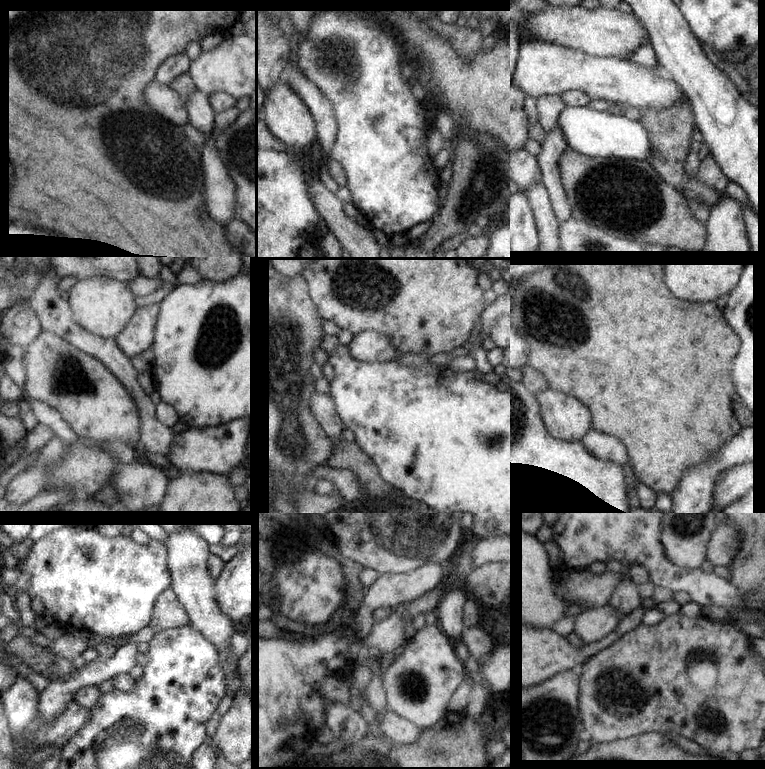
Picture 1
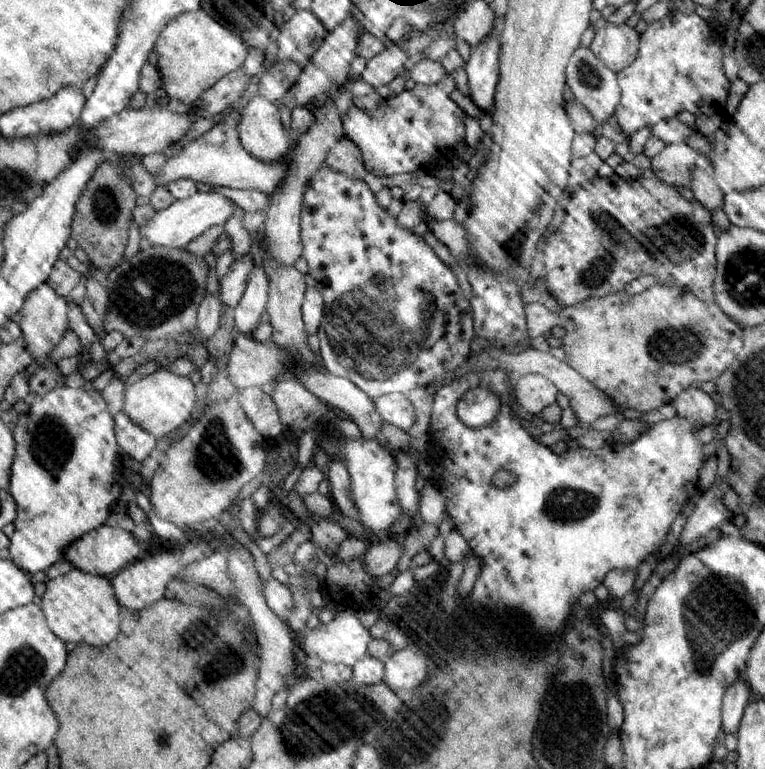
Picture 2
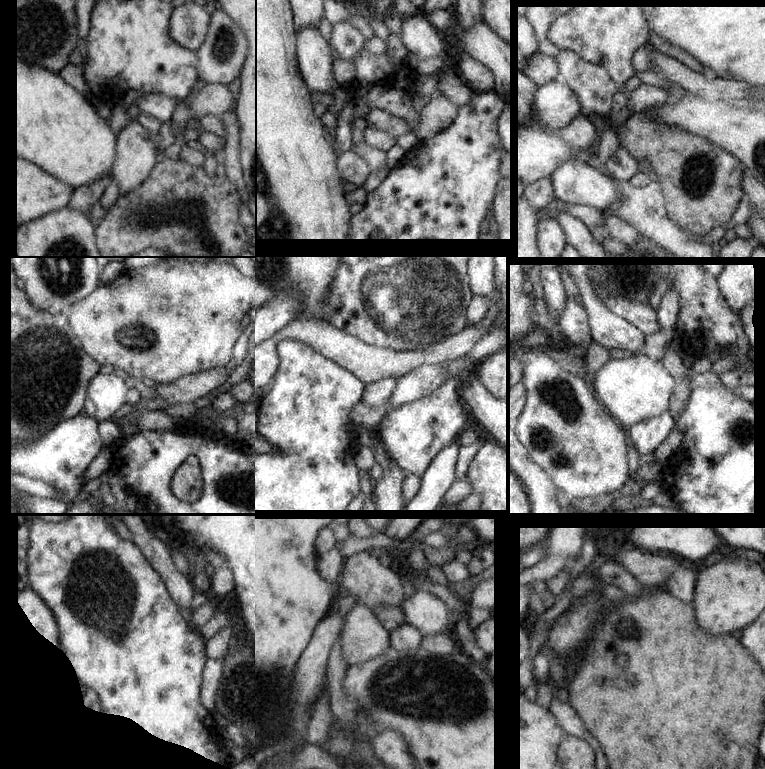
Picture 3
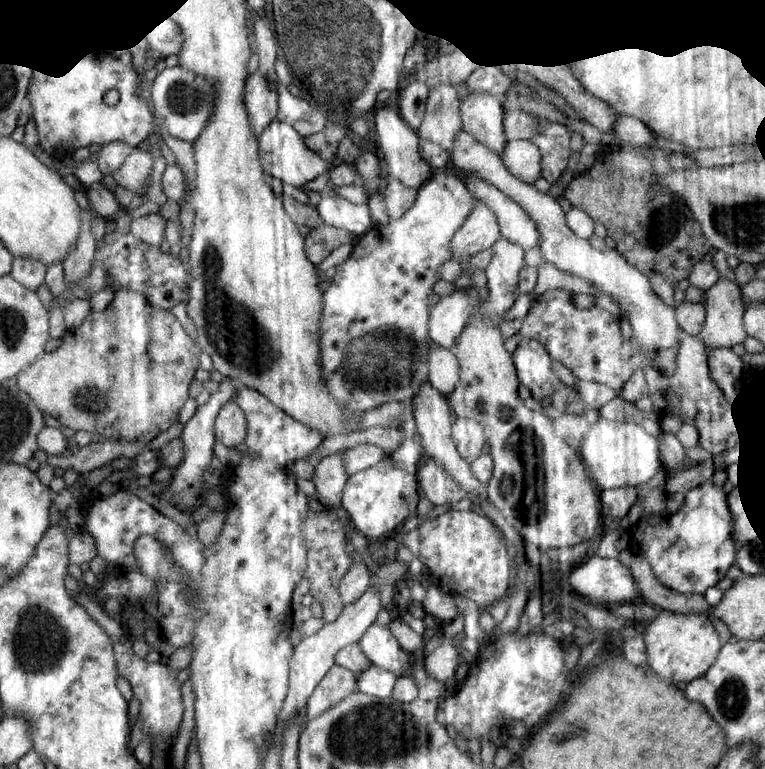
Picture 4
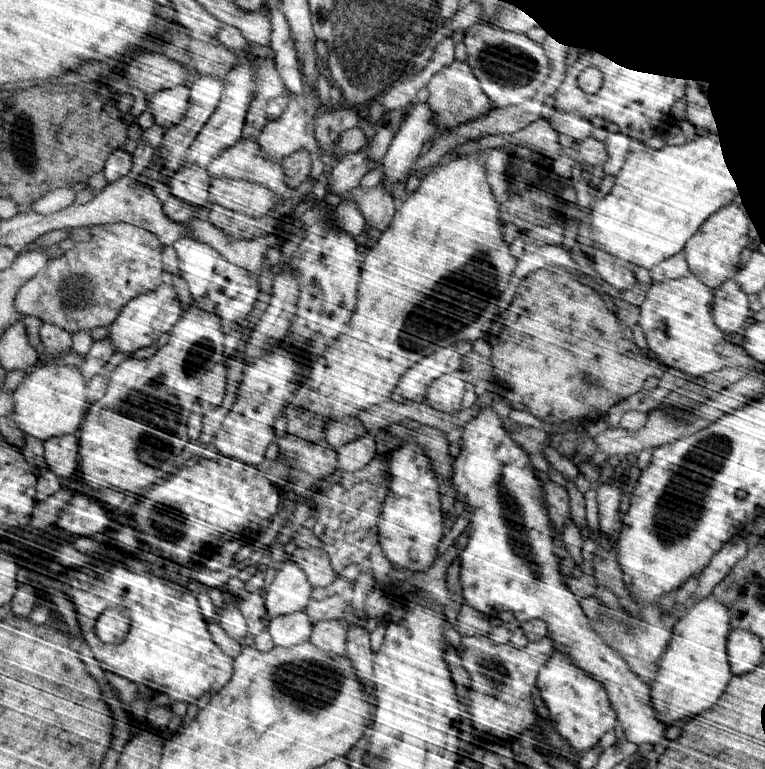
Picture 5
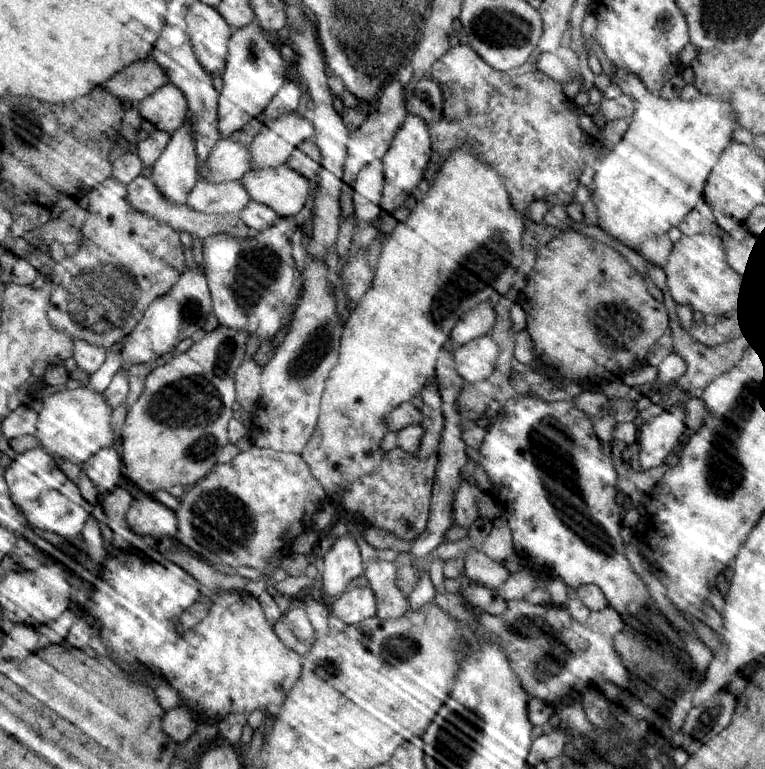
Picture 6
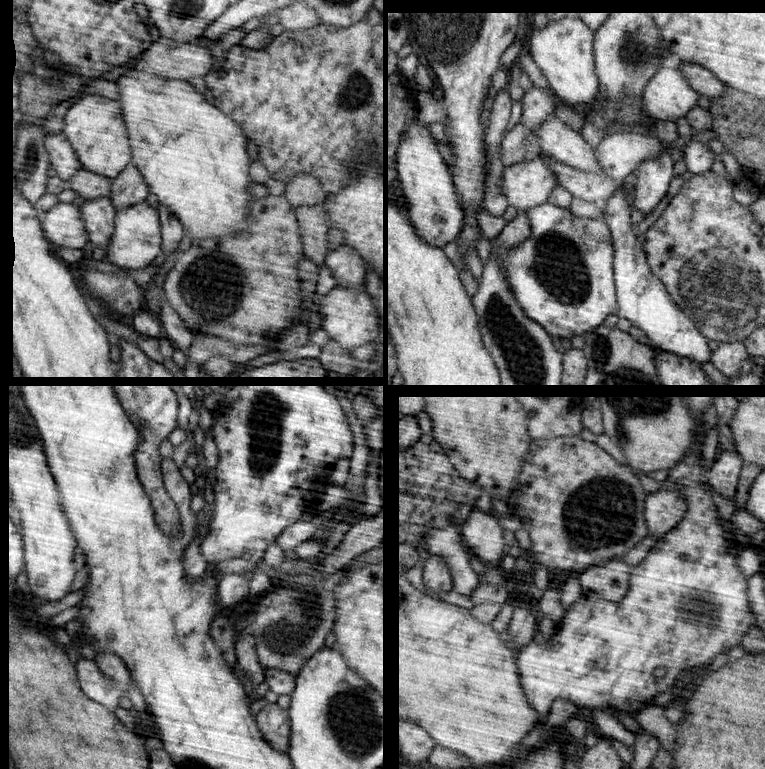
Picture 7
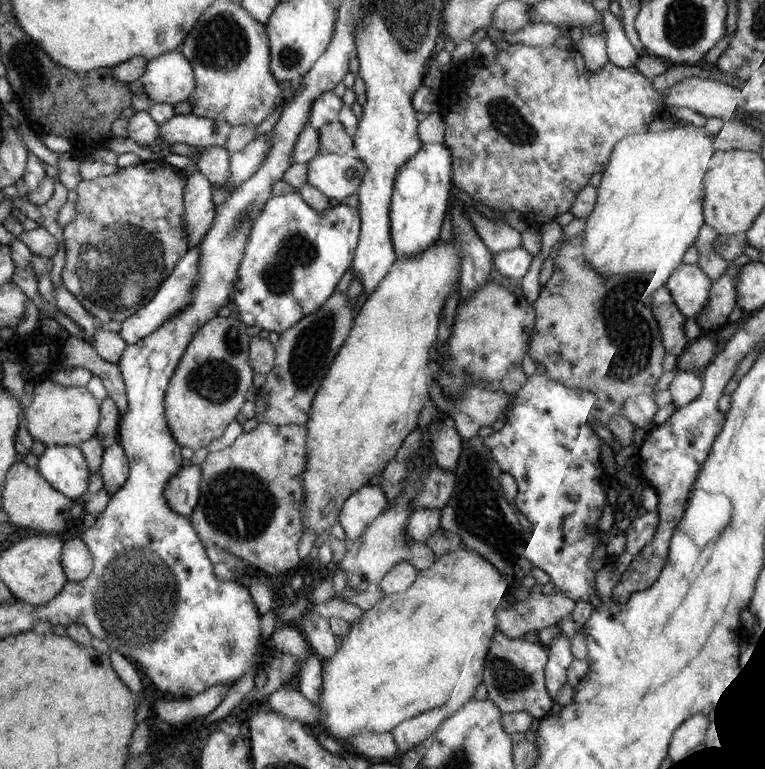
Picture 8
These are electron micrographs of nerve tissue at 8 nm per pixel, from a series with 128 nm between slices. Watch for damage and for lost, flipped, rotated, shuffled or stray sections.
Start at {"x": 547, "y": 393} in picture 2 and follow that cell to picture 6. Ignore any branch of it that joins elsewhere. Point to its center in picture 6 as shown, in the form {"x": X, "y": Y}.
{"x": 474, "y": 361}

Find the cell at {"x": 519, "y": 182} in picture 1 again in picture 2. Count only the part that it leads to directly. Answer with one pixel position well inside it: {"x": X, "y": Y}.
{"x": 231, "y": 287}

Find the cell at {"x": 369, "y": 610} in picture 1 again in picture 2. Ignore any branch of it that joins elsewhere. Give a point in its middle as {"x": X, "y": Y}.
{"x": 395, "y": 409}

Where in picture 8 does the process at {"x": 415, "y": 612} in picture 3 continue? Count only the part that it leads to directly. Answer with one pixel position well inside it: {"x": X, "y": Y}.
{"x": 362, "y": 506}

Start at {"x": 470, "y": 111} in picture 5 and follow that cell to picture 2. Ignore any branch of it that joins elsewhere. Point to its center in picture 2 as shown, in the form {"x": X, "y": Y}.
{"x": 473, "y": 25}

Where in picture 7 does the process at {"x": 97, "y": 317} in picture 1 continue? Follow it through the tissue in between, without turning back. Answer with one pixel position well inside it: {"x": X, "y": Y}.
{"x": 764, "y": 432}

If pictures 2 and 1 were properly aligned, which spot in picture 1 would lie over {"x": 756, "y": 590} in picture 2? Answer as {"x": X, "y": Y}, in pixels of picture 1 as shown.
{"x": 301, "y": 36}

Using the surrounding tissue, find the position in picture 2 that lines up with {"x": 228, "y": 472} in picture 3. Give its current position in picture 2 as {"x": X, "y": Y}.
{"x": 579, "y": 492}

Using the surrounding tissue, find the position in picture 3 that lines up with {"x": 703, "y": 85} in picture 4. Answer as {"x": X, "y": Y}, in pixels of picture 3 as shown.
{"x": 746, "y": 24}

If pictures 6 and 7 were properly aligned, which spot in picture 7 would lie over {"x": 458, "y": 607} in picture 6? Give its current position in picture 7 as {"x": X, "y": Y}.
{"x": 360, "y": 581}

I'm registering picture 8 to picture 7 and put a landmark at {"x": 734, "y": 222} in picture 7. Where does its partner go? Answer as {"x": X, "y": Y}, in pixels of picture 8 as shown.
{"x": 109, "y": 200}

